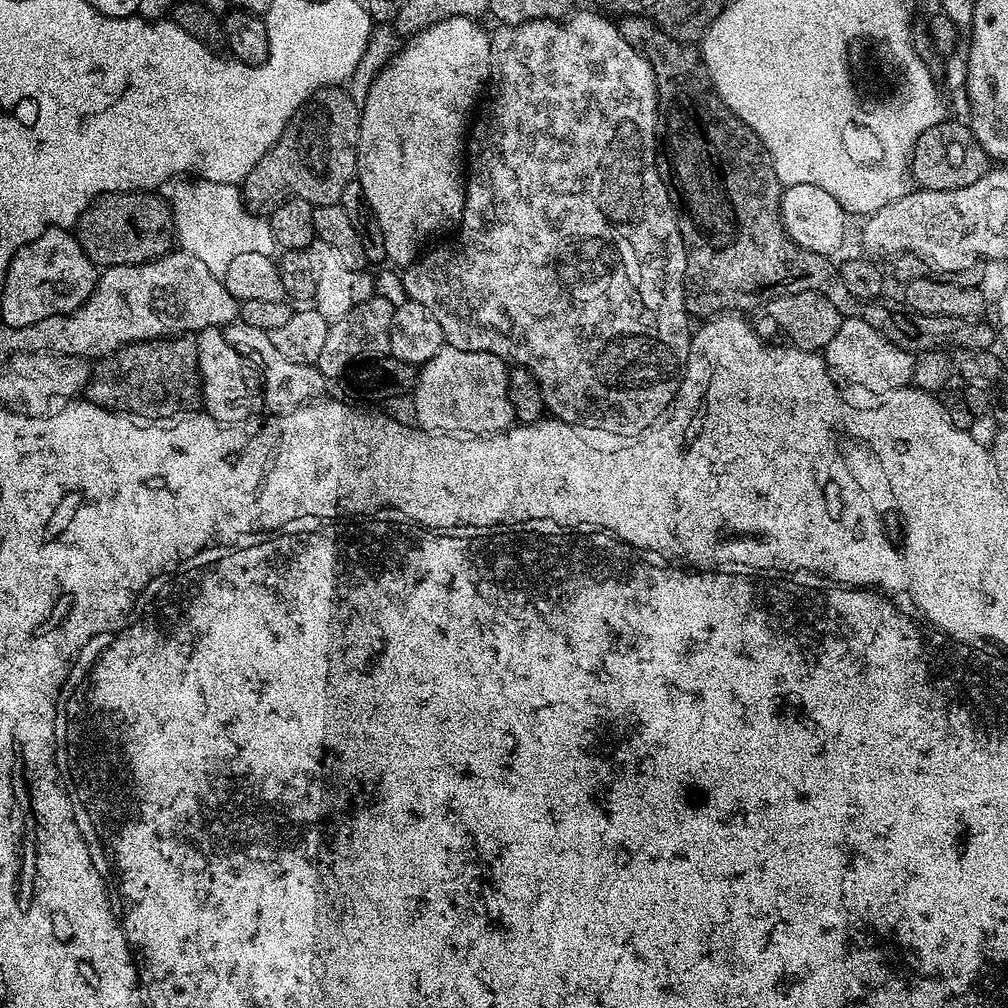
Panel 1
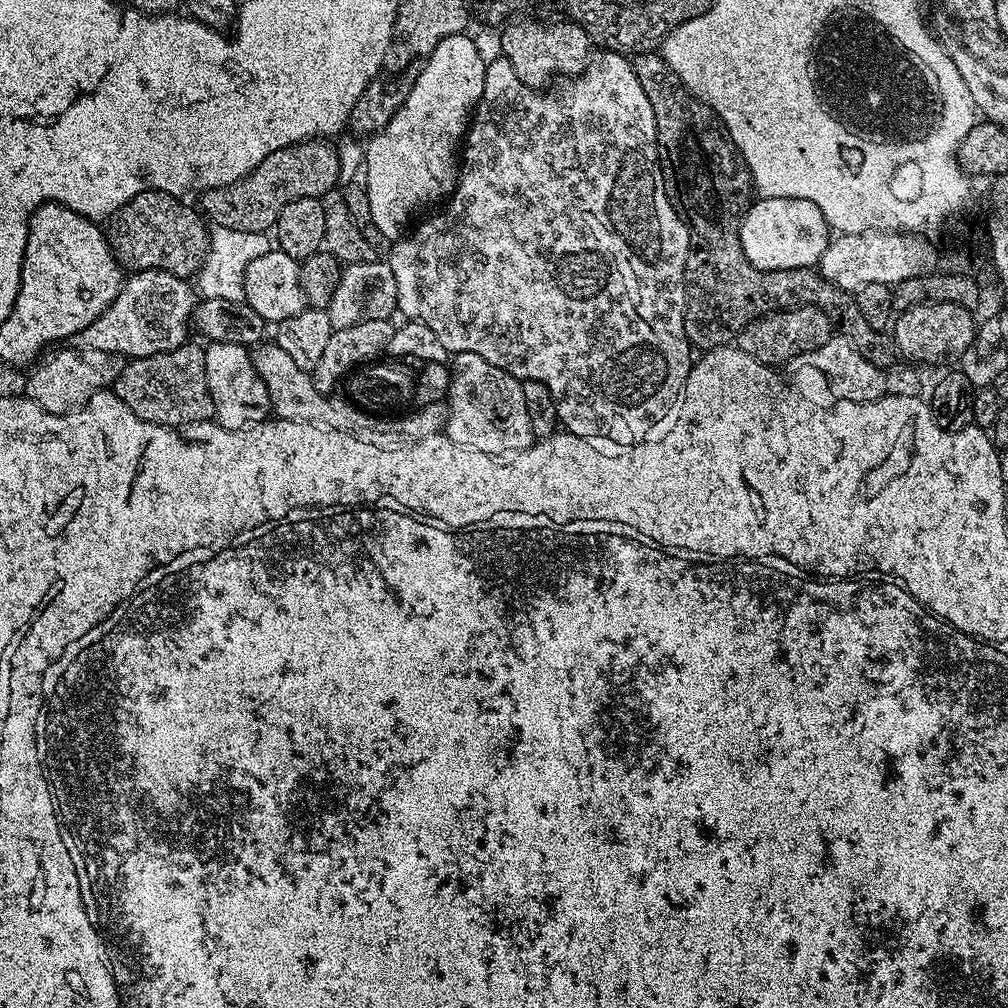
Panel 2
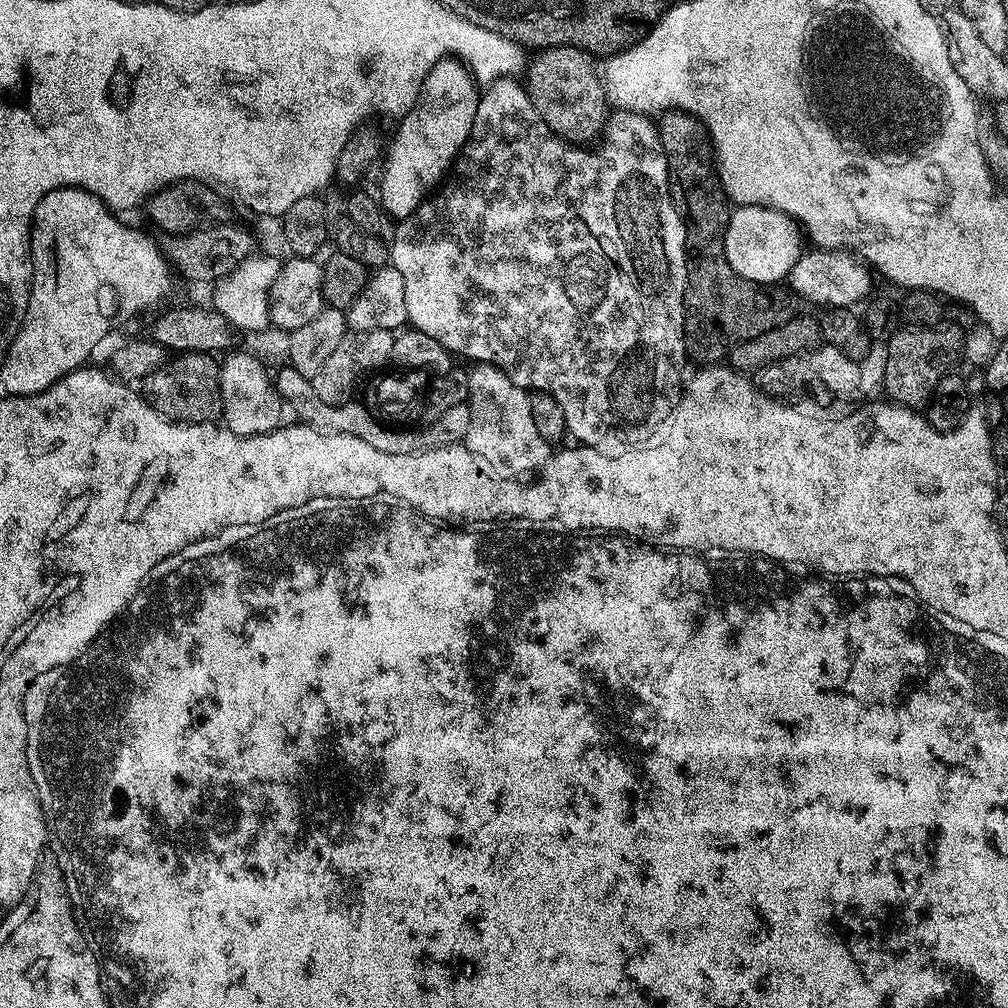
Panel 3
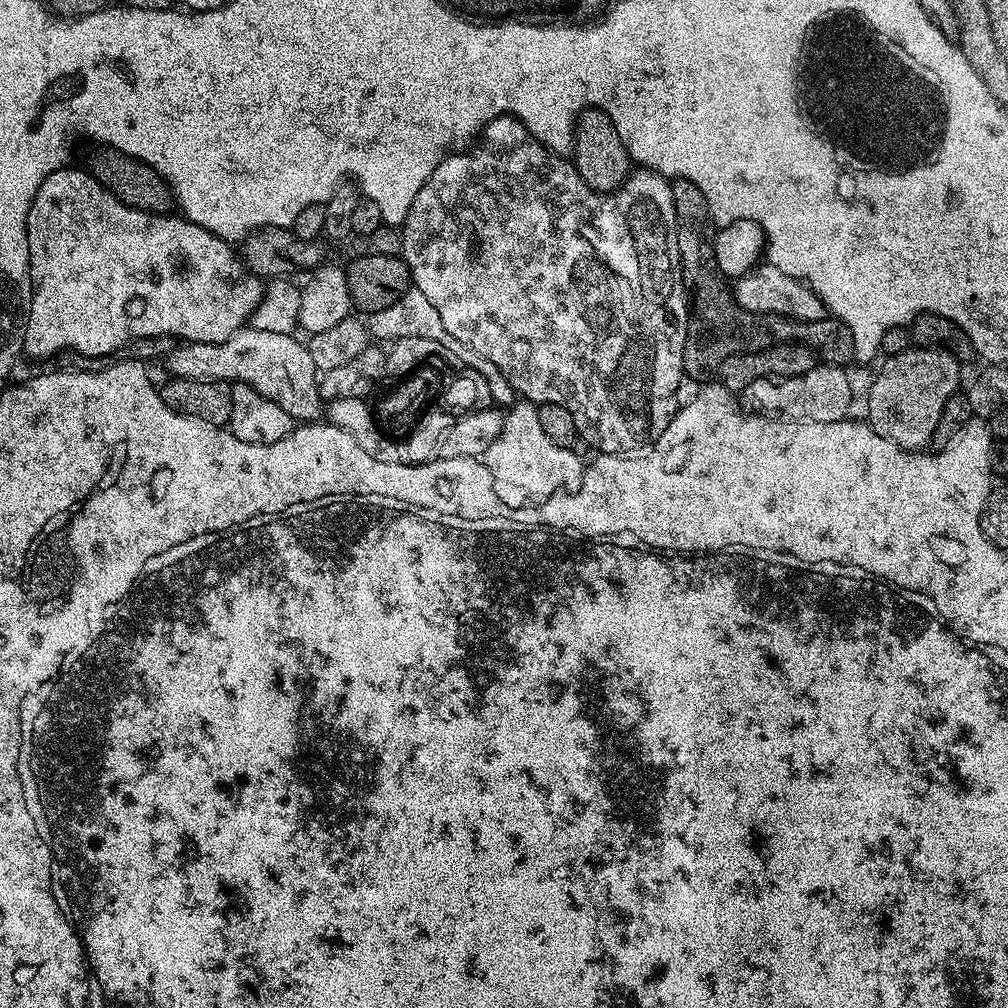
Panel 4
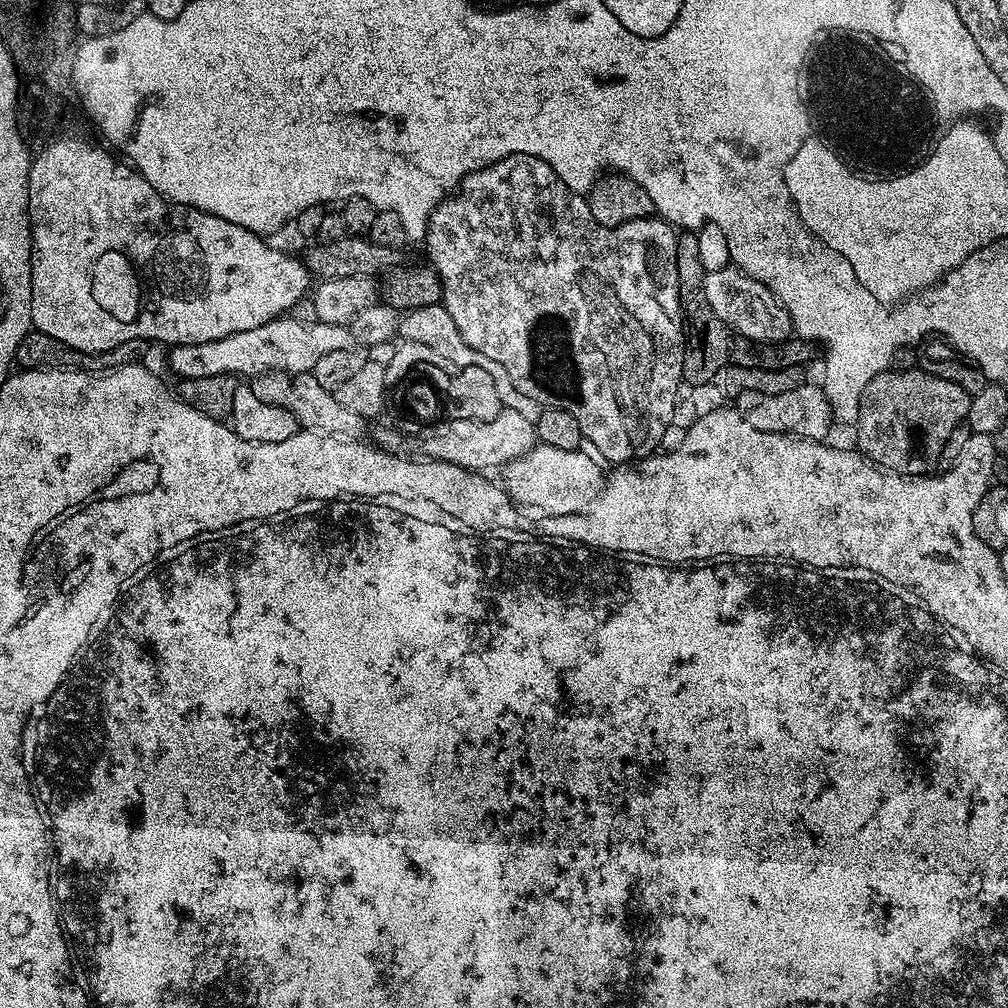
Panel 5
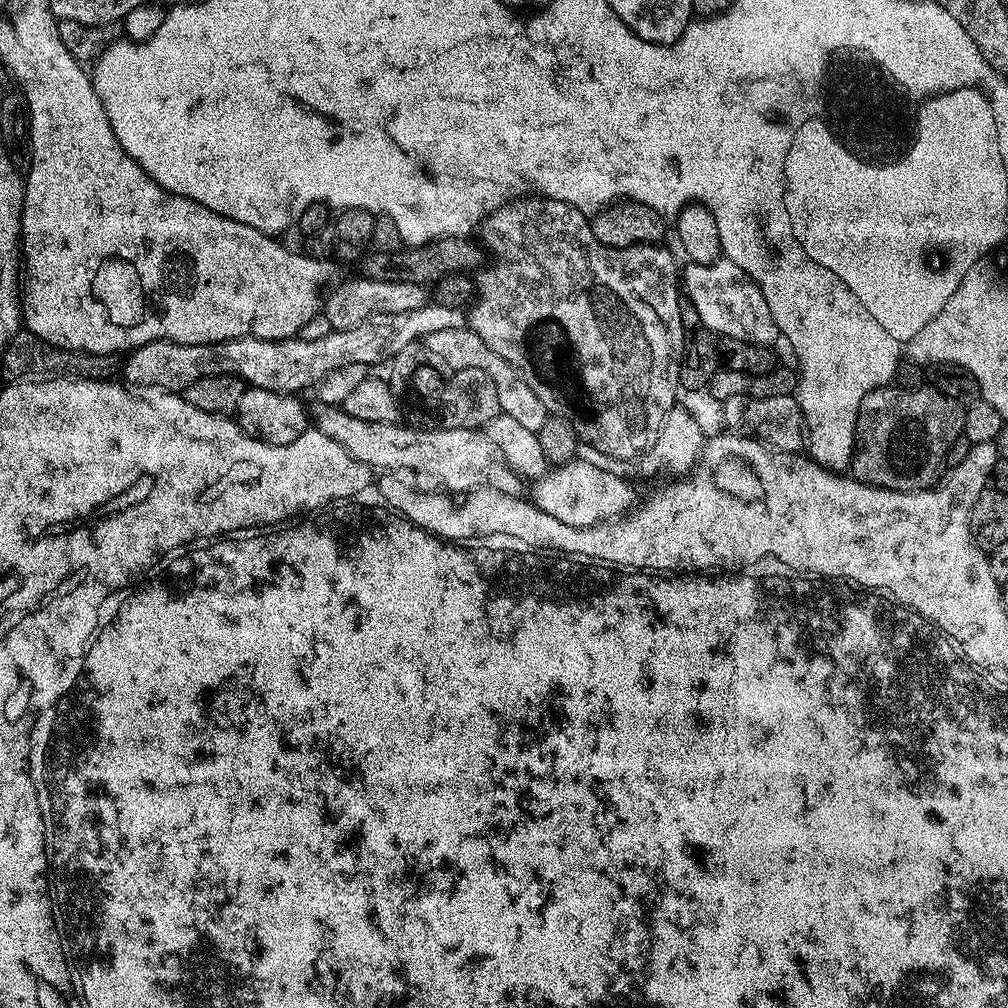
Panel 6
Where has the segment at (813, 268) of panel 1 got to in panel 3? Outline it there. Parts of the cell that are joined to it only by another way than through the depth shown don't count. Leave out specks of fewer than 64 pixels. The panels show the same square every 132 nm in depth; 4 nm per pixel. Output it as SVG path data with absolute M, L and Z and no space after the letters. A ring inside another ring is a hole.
M677 112L669 113L661 120L658 131L668 163L668 185L684 223L684 250L688 265L688 281L684 287L684 350L691 359L692 356L696 359L697 365L719 364L734 346L750 342L750 338L758 338L758 334L766 330L774 330L778 318L785 315L784 300L780 296L772 297L767 287L734 274L734 270L730 270L730 262L726 262L724 228L728 225L730 204L714 171L700 122L687 113Z

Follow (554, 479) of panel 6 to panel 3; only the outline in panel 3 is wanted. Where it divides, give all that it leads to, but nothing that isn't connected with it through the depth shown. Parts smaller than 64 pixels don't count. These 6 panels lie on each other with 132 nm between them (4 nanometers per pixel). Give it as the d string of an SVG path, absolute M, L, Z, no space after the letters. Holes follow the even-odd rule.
M479 363L473 368L476 369L468 372L467 403L472 405L472 422L466 441L467 451L477 461L485 460L493 468L491 471L500 478L524 476L527 472L539 473L547 469L549 460L553 459L554 448L534 427L529 393L493 364Z

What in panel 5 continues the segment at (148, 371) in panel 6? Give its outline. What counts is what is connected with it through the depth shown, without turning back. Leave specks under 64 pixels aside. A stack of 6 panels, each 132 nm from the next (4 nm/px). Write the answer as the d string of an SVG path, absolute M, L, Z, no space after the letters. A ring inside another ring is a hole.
M383 302L373 303L372 307L358 314L347 326L319 322L307 324L304 320L288 319L292 318L271 320L262 326L254 326L254 330L242 330L238 334L230 334L214 342L175 345L169 351L172 353L168 356L168 364L180 380L210 378L214 374L255 378L266 376L270 372L311 372L314 366L318 366L318 358L323 358L334 350L346 350L357 346L372 350L375 344L386 343L398 332L397 309Z

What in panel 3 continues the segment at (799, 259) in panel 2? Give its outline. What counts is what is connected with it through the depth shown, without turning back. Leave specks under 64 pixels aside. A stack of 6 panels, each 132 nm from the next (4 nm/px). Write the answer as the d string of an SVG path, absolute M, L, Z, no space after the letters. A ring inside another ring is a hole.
M742 204L731 209L724 228L724 253L730 270L761 286L773 286L785 279L802 255L801 231L792 217L761 204Z

